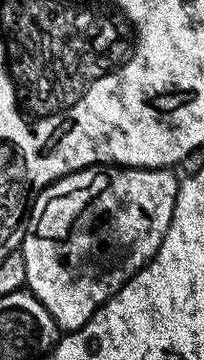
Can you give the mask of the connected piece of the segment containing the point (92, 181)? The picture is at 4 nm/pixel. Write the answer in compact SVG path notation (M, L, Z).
M101 164L67 174L37 194L30 206L28 231L24 233L22 243L26 260L26 286L44 305L46 312L50 312L61 331L71 332L85 326L99 306L103 306L127 279L134 277L151 262L174 216L180 182L172 173L168 168L139 170Z

